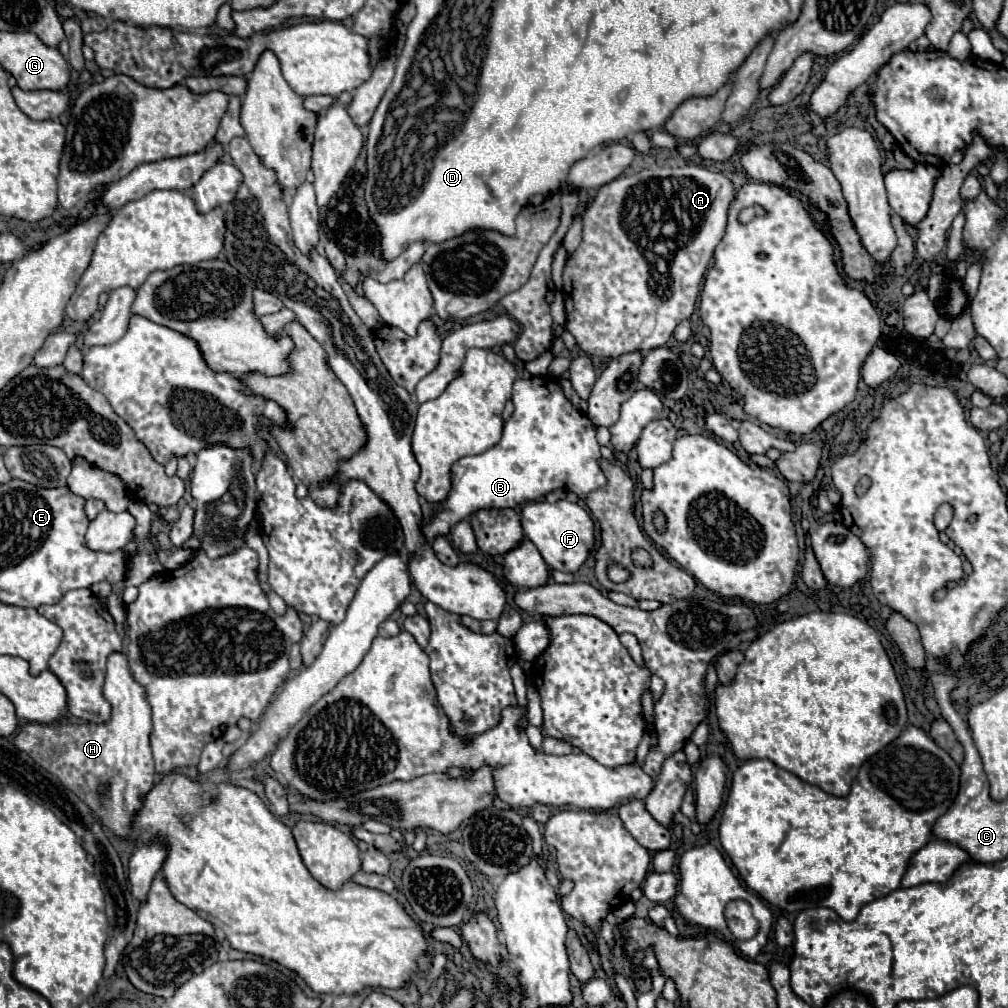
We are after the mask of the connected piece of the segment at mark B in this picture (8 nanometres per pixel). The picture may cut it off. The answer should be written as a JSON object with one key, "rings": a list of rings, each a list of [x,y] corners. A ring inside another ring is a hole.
{"rings":[[[544,376],[540,378],[518,378],[514,382],[512,390],[512,402],[514,402],[514,412],[510,420],[504,424],[504,434],[496,446],[490,450],[476,454],[476,456],[464,456],[452,466],[452,488],[448,498],[444,500],[444,510],[432,514],[428,522],[422,524],[422,536],[426,540],[434,540],[436,536],[448,534],[450,528],[470,516],[476,510],[482,508],[518,508],[524,502],[532,502],[538,498],[544,498],[548,492],[566,488],[574,492],[578,498],[588,498],[590,492],[606,486],[606,476],[600,468],[600,444],[596,440],[596,426],[582,414],[580,410],[574,408],[574,404],[564,396],[560,384]]]}

